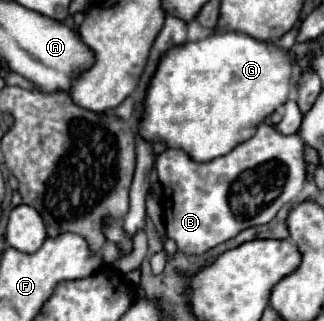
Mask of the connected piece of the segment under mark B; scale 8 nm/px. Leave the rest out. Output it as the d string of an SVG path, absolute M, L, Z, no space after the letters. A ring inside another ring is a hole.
M262 123L256 135L232 149L224 157L216 157L210 163L196 163L180 149L166 149L156 159L158 179L162 183L162 209L166 219L166 235L176 241L184 253L204 253L232 237L242 229L264 225L272 221L284 203L294 201L306 181L306 161L304 161L304 141L300 133L280 135L272 125Z

